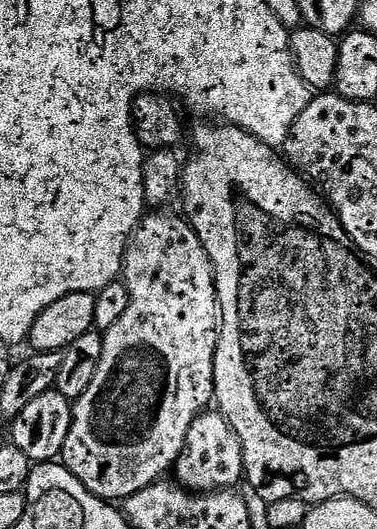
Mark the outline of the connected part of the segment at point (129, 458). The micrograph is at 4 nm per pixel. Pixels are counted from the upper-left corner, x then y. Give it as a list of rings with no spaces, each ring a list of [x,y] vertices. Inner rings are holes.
[[[157,211],[154,217],[150,215],[142,216],[141,223],[138,225],[137,230],[132,234],[129,239],[128,247],[125,249],[124,263],[122,265],[121,281],[124,283],[128,291],[128,305],[125,309],[123,316],[113,327],[103,333],[103,351],[101,352],[101,358],[99,359],[99,367],[95,371],[95,379],[91,379],[91,387],[87,387],[87,391],[83,391],[83,395],[77,398],[73,405],[73,422],[71,423],[71,431],[67,435],[67,443],[61,448],[60,460],[71,471],[71,475],[75,475],[79,479],[79,483],[83,483],[83,487],[87,487],[87,491],[91,491],[95,496],[102,497],[103,500],[110,503],[124,502],[126,497],[135,495],[135,491],[143,491],[143,487],[148,485],[156,485],[162,480],[161,477],[165,472],[172,470],[176,466],[177,461],[181,457],[181,452],[185,450],[185,440],[187,439],[187,431],[191,431],[191,423],[195,423],[197,414],[206,412],[210,408],[211,402],[214,400],[214,353],[217,350],[217,339],[220,333],[220,305],[217,301],[217,285],[214,283],[213,265],[210,262],[210,257],[207,255],[207,251],[203,247],[203,243],[199,239],[199,235],[193,230],[193,226],[189,224],[188,220],[184,216],[178,215],[178,217],[168,217],[165,211]]]

